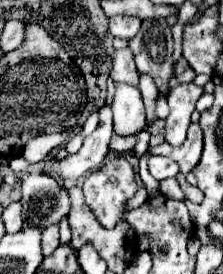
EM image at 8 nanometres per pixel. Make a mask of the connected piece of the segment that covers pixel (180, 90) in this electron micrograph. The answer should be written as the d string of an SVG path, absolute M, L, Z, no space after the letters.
M184 83L184 85L176 85L172 89L172 95L168 95L170 115L166 119L166 141L170 145L176 147L176 145L184 143L186 129L190 125L190 115L202 93L204 93L202 87Z

